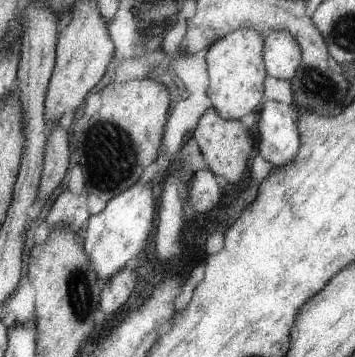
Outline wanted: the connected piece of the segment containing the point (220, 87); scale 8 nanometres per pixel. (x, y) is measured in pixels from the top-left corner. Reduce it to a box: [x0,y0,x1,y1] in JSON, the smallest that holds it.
[206,28,266,120]

